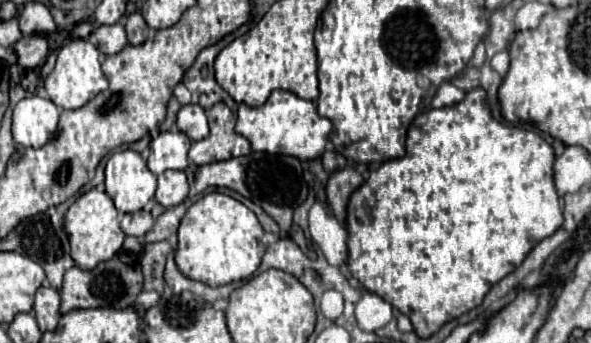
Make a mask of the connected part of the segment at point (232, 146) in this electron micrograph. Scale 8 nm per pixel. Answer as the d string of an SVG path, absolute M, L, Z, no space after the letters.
M223 102L207 110L207 118L211 134L199 142L193 142L189 150L189 158L197 166L235 156L245 156L251 152L249 140L245 140L241 134L235 132L235 116Z

